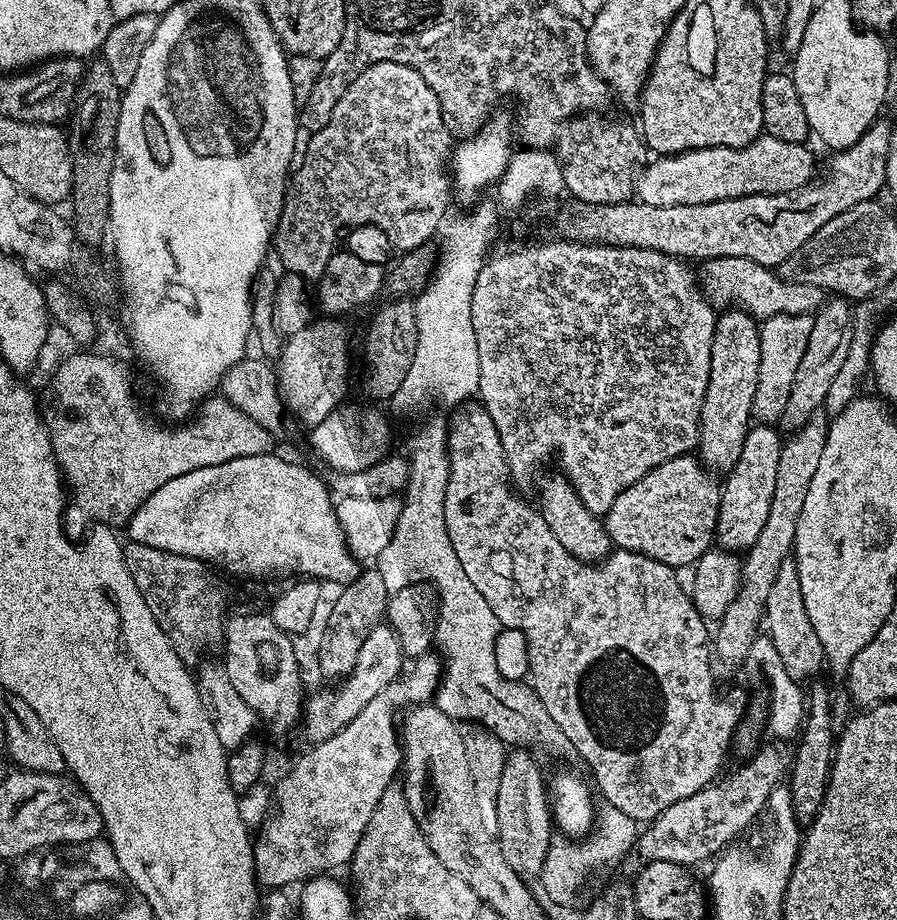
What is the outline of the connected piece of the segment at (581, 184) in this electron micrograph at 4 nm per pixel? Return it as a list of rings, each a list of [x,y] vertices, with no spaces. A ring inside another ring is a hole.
[[[593,113],[577,115],[560,129],[557,136],[554,151],[563,172],[564,188],[579,203],[627,203],[635,195],[636,167],[647,161],[648,148],[637,127],[608,118]]]

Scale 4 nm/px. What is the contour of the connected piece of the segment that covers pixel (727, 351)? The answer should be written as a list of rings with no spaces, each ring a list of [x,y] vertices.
[[[731,307],[721,311],[714,326],[714,342],[710,346],[710,378],[700,411],[698,459],[716,474],[727,474],[742,454],[742,442],[753,419],[752,399],[758,386],[760,324],[755,316]]]

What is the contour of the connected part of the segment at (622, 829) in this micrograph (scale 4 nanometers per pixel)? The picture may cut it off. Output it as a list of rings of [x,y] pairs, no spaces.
[[[611,806],[599,809],[591,832],[583,837],[581,844],[575,844],[575,839],[564,834],[552,837],[548,853],[545,856],[544,868],[538,875],[538,882],[544,887],[544,892],[556,904],[568,904],[580,892],[580,887],[588,880],[588,875],[603,864],[612,864],[623,852],[630,853],[637,843],[638,828],[633,821],[622,814],[622,810]]]

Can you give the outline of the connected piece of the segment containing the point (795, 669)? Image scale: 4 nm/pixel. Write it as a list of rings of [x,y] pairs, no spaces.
[[[795,559],[782,562],[778,575],[774,577],[774,586],[764,603],[763,623],[768,624],[766,636],[772,640],[774,649],[782,660],[782,666],[790,678],[797,682],[811,681],[825,667],[822,642],[818,642],[818,634],[810,623],[810,614],[806,614],[806,602],[802,602],[802,582],[798,580]]]

